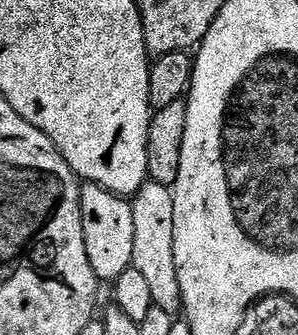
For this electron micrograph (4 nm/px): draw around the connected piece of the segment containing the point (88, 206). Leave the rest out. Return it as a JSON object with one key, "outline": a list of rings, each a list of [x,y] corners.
{"outline":[[[88,182],[81,184],[81,217],[83,218],[83,243],[87,246],[87,259],[91,261],[91,270],[95,270],[98,281],[112,282],[123,274],[123,270],[132,268],[135,254],[135,227],[131,203],[126,197],[116,196],[103,186]]]}

